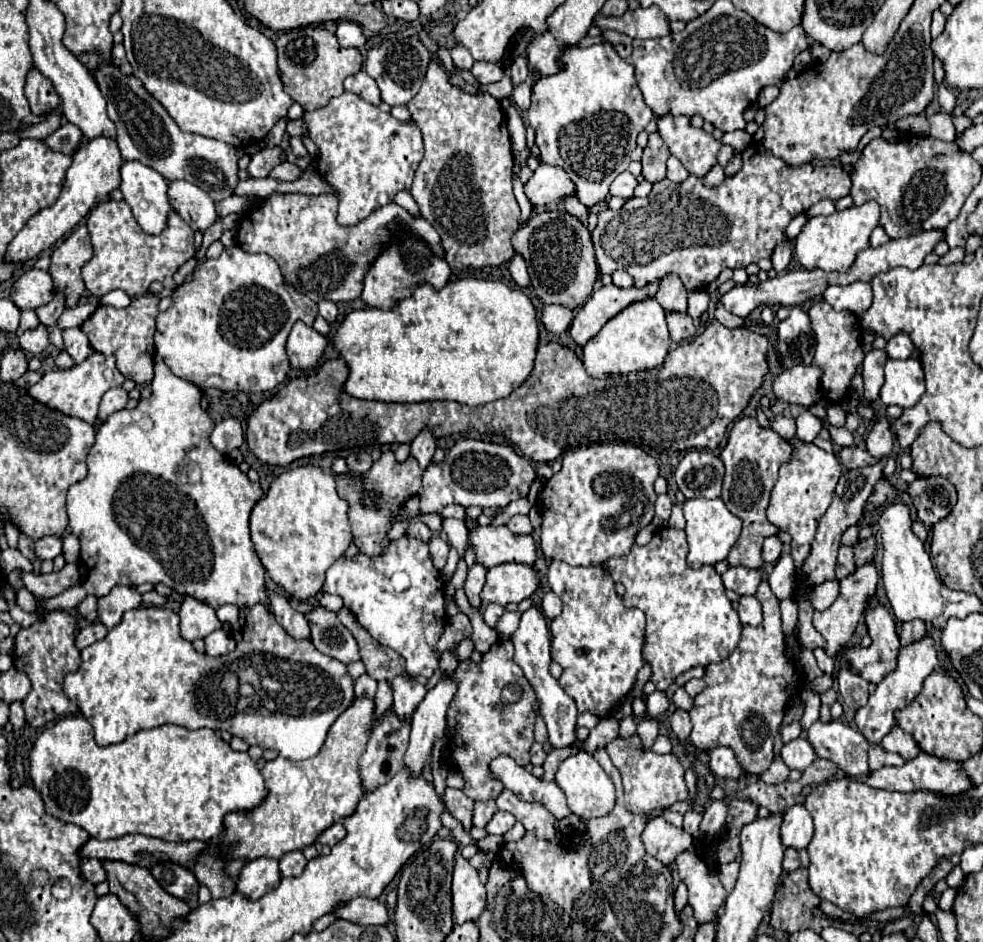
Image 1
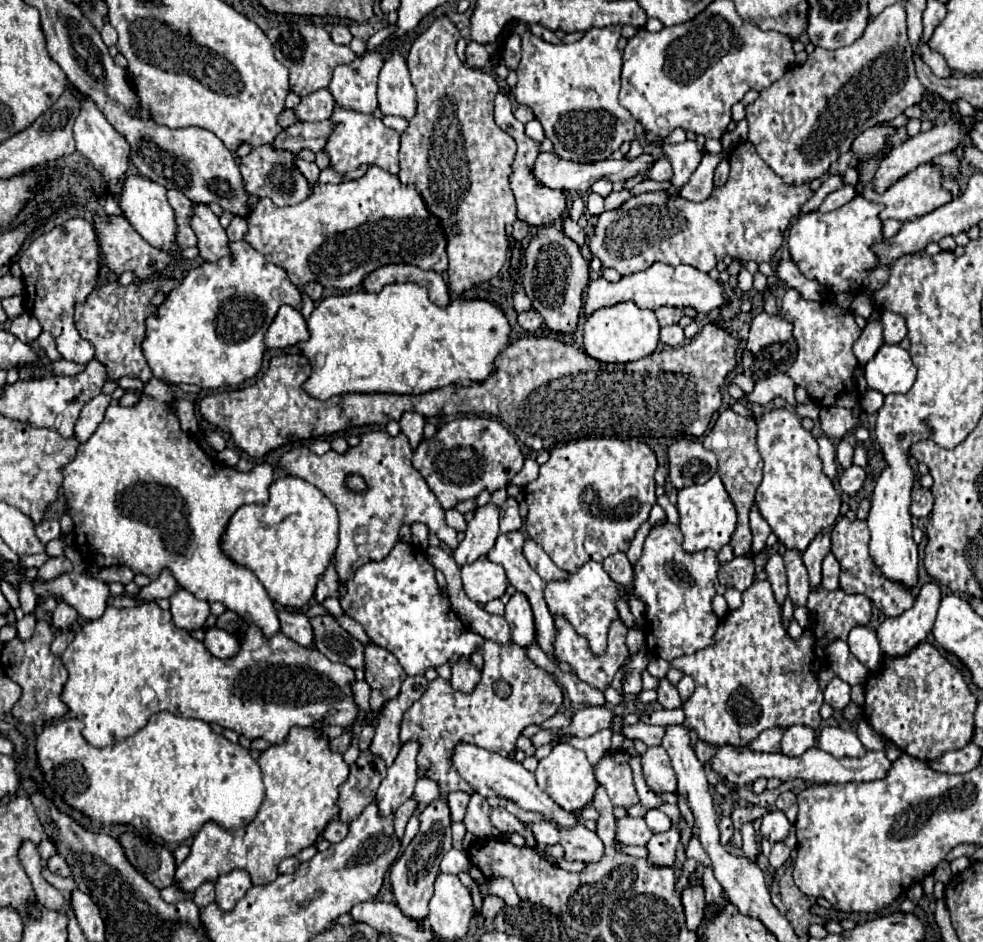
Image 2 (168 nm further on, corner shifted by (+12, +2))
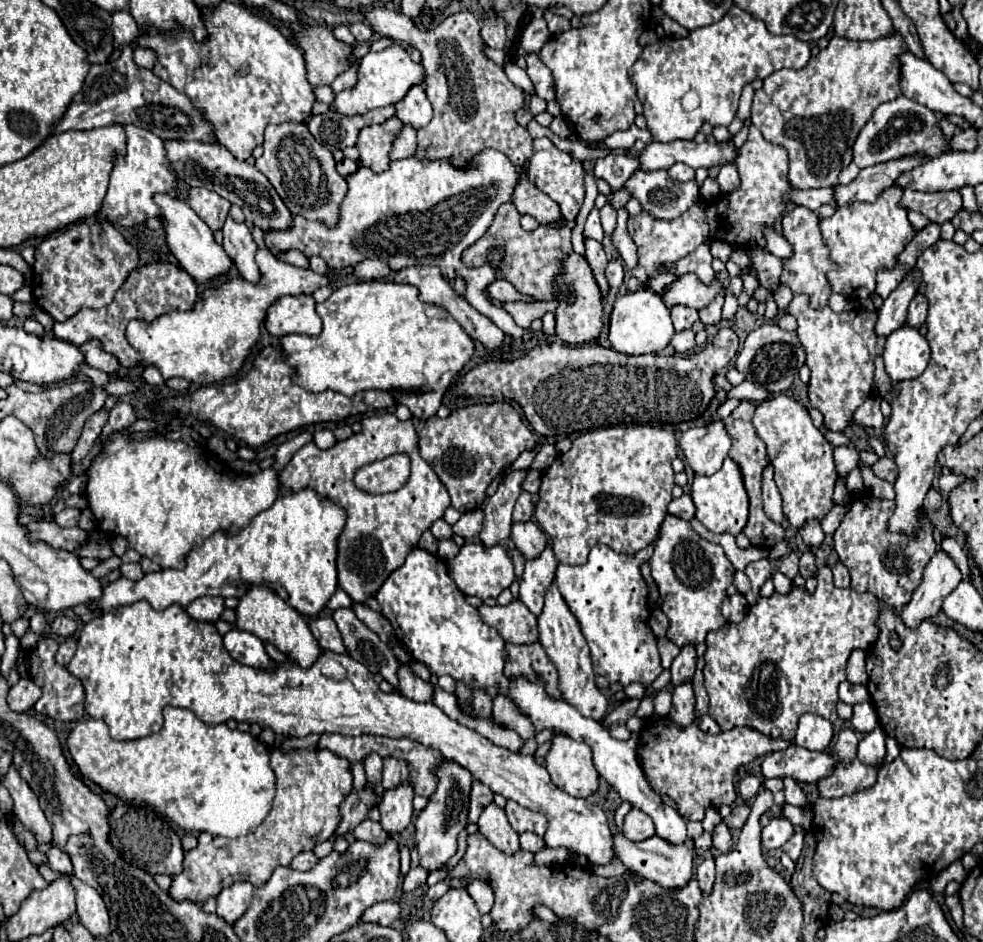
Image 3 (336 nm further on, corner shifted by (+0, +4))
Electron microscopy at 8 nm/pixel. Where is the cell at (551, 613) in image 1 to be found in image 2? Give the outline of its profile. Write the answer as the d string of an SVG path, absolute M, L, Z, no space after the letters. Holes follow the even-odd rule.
M586 562L576 574L570 574L568 580L550 580L544 590L548 608L554 616L564 616L572 628L590 642L590 650L594 656L602 656L606 652L608 628L614 620L618 620L616 600L620 598L618 584L604 572L602 562Z

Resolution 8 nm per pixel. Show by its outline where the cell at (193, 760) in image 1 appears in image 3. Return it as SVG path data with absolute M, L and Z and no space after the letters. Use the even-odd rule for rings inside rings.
M166 706L164 726L144 738L116 742L108 734L108 726L94 718L82 718L66 740L68 752L80 774L100 786L104 792L124 802L144 802L158 814L170 818L186 832L208 832L212 836L238 838L246 836L264 822L272 810L276 794L276 776L270 768L270 750L248 732L230 730L226 724L206 726L188 708Z

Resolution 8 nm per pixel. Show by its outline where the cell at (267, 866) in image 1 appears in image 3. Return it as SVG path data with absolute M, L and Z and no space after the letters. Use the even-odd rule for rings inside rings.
M248 880L226 886L216 898L218 900L216 914L222 916L228 924L234 924L248 910L252 894L254 894L254 886Z

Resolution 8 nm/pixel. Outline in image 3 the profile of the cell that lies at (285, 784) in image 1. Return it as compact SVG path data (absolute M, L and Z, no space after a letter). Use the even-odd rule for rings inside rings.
M274 748L270 766L276 774L276 798L262 826L258 826L252 836L234 840L200 834L198 846L186 852L182 874L174 876L170 886L170 896L174 900L202 904L210 896L218 896L224 886L236 880L250 880L254 886L262 886L276 866L290 866L296 854L312 850L314 844L334 836L340 824L340 802L352 790L350 762L330 750L304 748L284 752L282 748Z

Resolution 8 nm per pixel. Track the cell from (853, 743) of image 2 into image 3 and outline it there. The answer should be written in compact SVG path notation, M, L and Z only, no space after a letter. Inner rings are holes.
M876 726L872 732L868 732L860 742L858 742L858 760L868 766L876 766L878 762L884 760L886 746L884 746L884 732L880 726Z

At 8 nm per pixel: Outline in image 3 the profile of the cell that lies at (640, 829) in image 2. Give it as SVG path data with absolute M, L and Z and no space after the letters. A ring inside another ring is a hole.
M632 808L626 818L624 818L624 828L622 828L622 834L628 838L628 840L634 840L634 842L640 842L640 840L648 840L656 834L654 830L654 822L648 814L644 814L642 810L636 810Z

